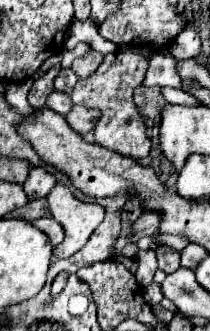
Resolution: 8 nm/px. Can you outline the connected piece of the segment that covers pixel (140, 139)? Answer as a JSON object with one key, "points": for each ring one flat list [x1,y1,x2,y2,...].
{"points":[[116,51,104,57,100,67,86,79,80,79,72,89,72,101,74,105,92,107,98,109,102,115,94,127,96,143,102,147,116,151,126,157,144,159,150,153,150,139,146,135,146,123,144,117,134,103,134,89,144,81,148,69,148,61,134,51]]}

